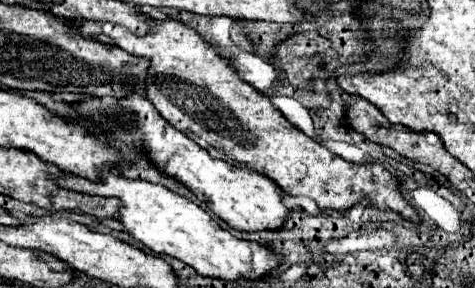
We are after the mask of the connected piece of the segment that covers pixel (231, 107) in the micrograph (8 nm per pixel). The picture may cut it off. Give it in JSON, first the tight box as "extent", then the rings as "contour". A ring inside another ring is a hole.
{"extent":[71,21,421,225],"contour":[[[73,21],[71,25],[79,27],[85,37],[117,45],[123,51],[131,55],[141,55],[151,61],[151,67],[147,71],[147,99],[155,105],[159,115],[171,123],[175,129],[191,137],[195,143],[199,143],[205,149],[211,149],[213,157],[223,159],[235,167],[247,167],[251,171],[257,171],[269,179],[273,179],[279,187],[283,187],[289,195],[305,195],[311,197],[319,211],[335,209],[345,211],[355,207],[363,197],[369,199],[369,205],[375,209],[391,209],[397,211],[405,221],[411,221],[415,225],[421,223],[417,211],[411,207],[409,201],[403,199],[399,191],[401,179],[391,175],[381,163],[349,163],[337,155],[333,155],[327,147],[323,147],[319,141],[307,137],[303,131],[293,127],[269,101],[267,95],[245,83],[233,65],[223,59],[207,41],[201,39],[201,35],[195,29],[189,29],[187,25],[179,21],[149,21],[151,31],[145,37],[137,37],[135,33],[127,31],[125,27],[113,25],[113,23],[93,23],[93,21]]]}

